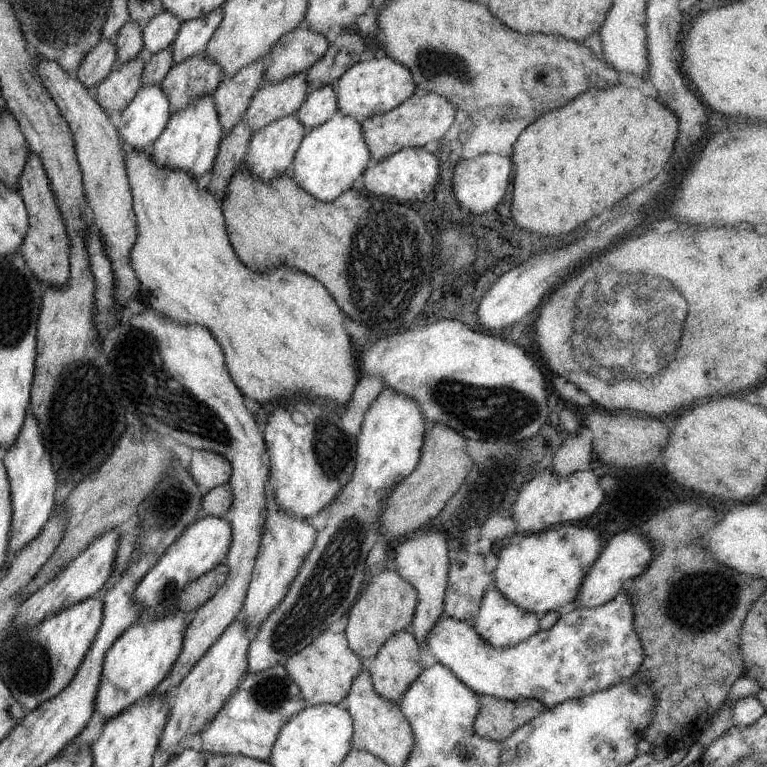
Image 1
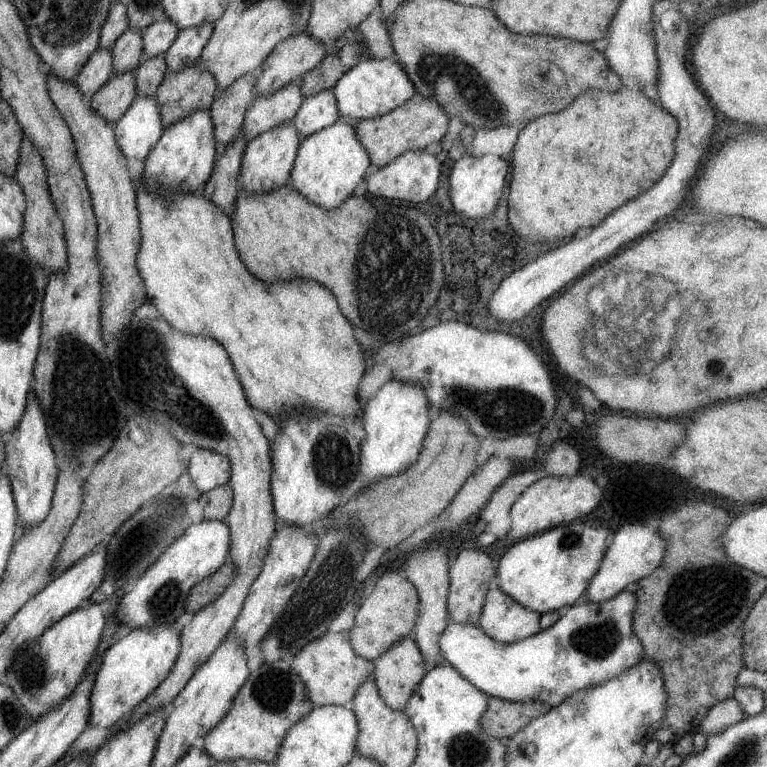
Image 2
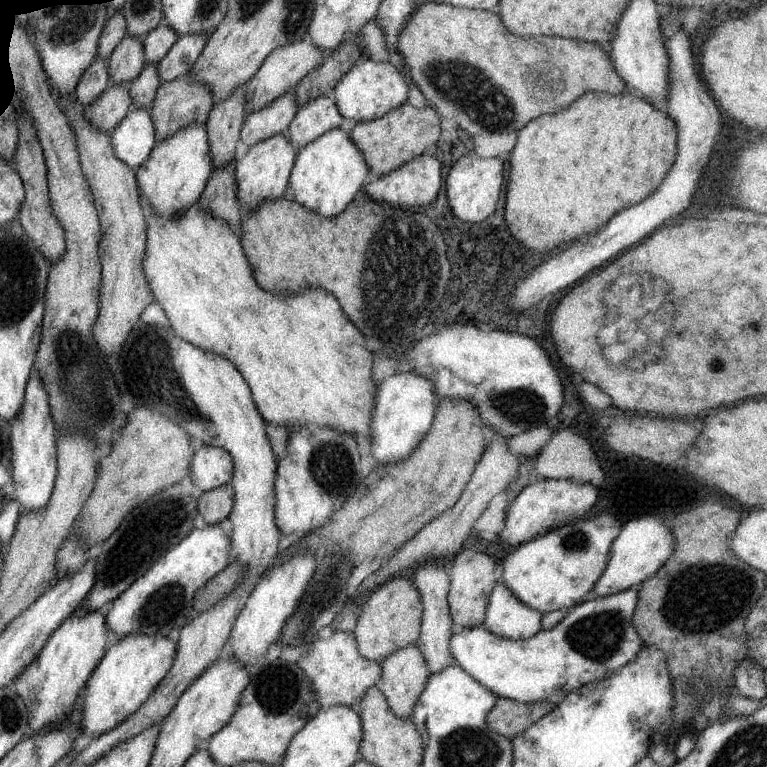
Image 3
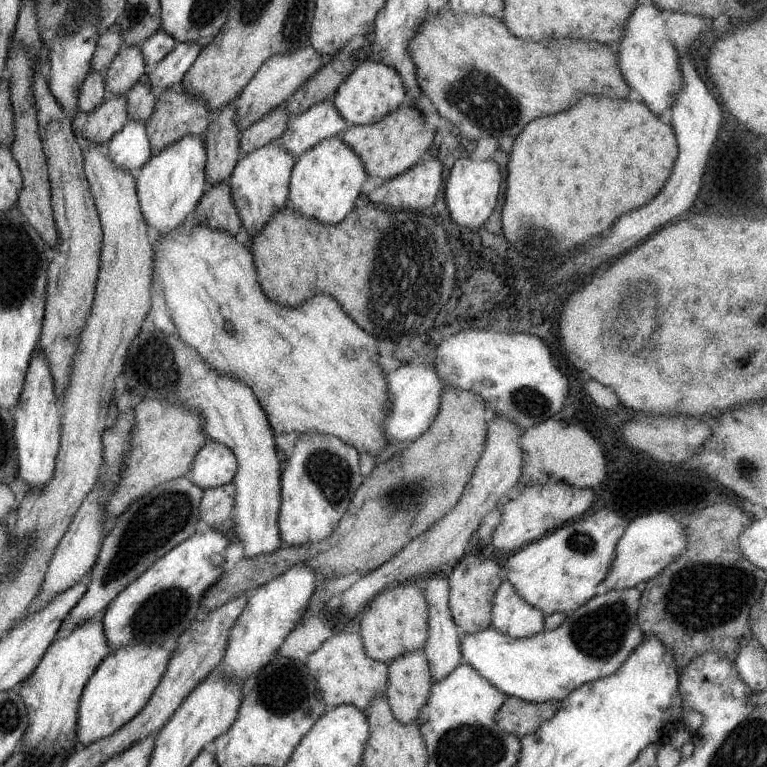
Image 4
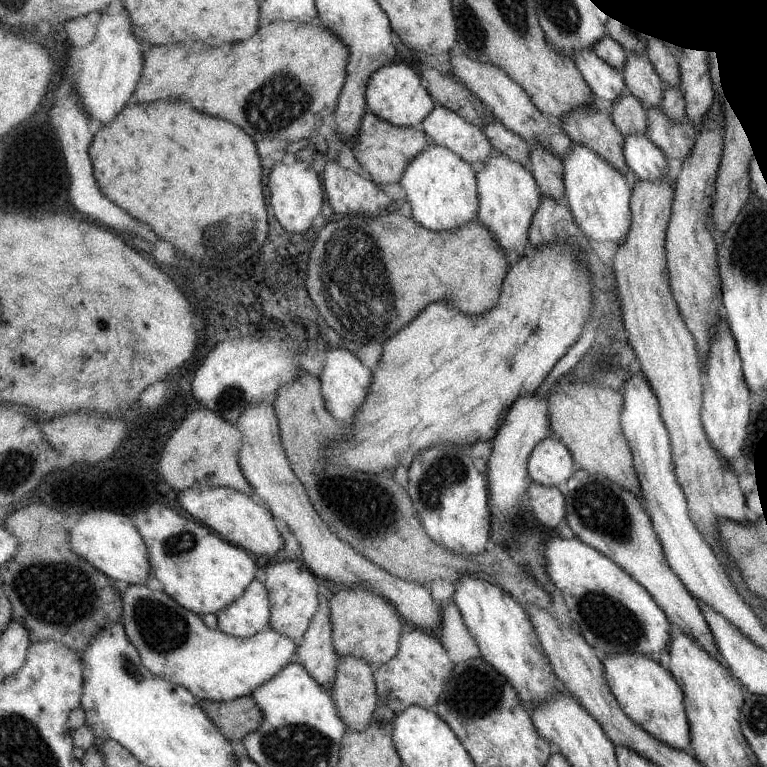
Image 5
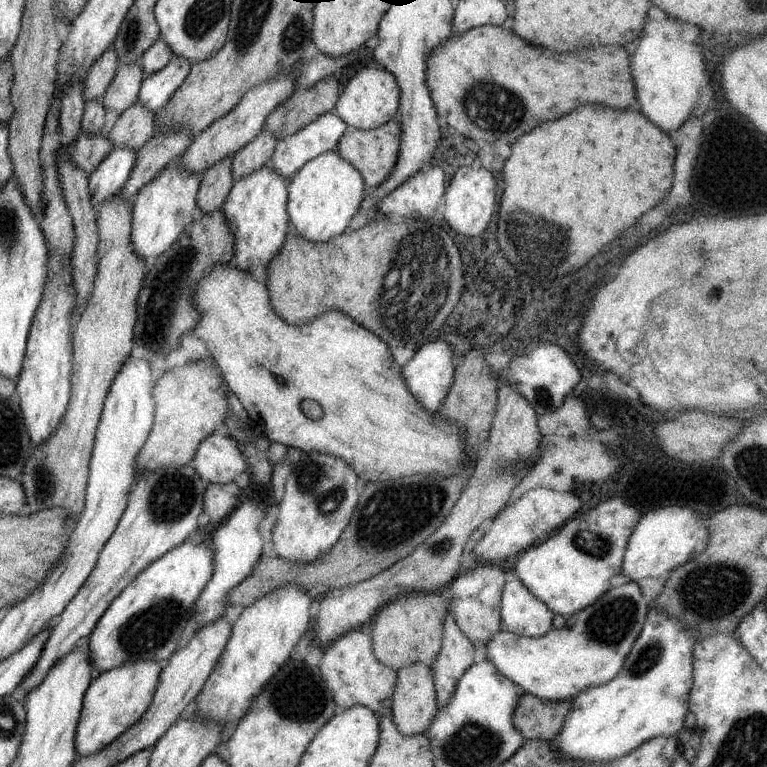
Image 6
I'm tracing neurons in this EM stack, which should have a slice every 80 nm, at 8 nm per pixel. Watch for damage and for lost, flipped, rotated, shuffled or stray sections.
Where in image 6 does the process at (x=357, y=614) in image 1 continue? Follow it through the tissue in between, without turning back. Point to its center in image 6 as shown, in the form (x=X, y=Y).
(x=408, y=631)

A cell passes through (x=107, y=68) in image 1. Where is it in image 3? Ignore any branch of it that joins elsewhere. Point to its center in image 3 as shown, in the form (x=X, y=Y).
(x=96, y=80)

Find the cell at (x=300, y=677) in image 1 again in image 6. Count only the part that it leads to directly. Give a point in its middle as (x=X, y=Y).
(x=355, y=677)

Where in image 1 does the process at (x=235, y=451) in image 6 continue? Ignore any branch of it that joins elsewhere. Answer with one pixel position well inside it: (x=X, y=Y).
(x=210, y=470)

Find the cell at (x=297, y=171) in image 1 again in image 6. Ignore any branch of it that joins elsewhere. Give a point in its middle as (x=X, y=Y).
(x=325, y=196)

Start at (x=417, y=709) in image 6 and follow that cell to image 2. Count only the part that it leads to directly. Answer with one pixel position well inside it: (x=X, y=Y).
(x=397, y=674)

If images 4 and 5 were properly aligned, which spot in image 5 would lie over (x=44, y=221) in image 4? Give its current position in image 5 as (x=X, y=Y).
(x=722, y=221)

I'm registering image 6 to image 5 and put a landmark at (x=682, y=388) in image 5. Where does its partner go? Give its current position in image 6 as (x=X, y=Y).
(x=84, y=388)

